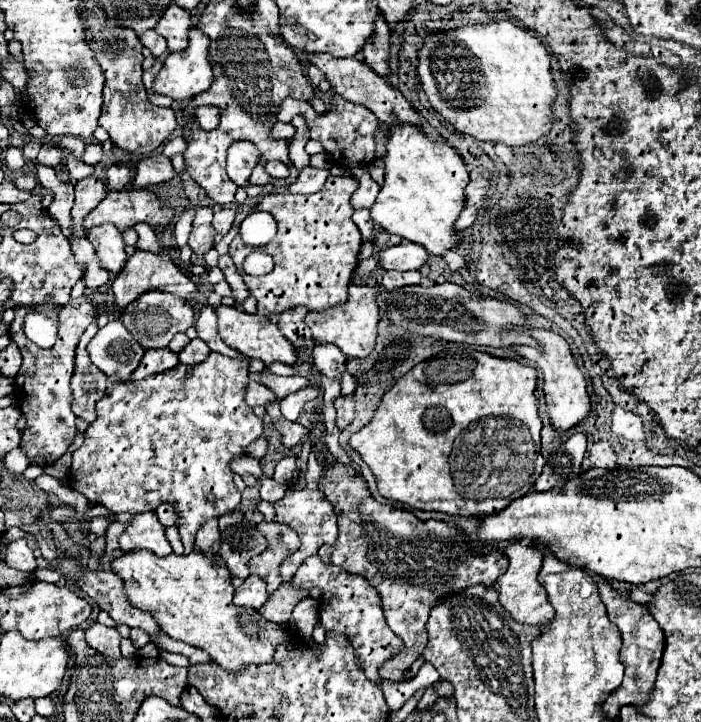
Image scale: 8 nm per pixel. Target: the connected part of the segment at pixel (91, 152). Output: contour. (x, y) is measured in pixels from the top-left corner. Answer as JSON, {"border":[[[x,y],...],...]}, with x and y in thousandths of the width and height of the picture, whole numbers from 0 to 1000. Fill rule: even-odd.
{"border":[[[128,198],[128,201],[123,201],[123,209],[120,209],[120,226],[137,229],[137,226],[143,226],[146,220],[147,208],[144,199]]]}

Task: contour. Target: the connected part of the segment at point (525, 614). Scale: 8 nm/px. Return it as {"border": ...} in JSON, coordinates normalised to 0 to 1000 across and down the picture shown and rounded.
{"border":[[[733,749],[719,760],[719,769],[728,777],[728,785],[719,796],[710,802],[710,824],[713,824],[713,838],[730,852],[733,860],[739,863],[753,863],[753,866],[767,866],[767,863],[782,863],[790,855],[790,841],[782,832],[779,816],[767,805],[767,794],[773,788],[773,763],[756,758],[753,752]]]}

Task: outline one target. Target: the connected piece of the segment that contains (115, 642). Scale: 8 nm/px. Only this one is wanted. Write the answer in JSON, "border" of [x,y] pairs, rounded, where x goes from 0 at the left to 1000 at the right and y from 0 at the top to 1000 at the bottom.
{"border":[[[140,860],[123,871],[123,891],[140,904],[160,913],[171,913],[171,885],[174,882],[165,871],[143,866]]]}

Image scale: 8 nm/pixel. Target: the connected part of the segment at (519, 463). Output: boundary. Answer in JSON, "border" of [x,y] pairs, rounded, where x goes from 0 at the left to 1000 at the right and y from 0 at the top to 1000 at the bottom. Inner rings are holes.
{"border":[[[653,483],[650,492],[622,492],[613,494],[602,503],[596,503],[591,511],[585,511],[576,522],[571,522],[565,528],[562,536],[556,536],[531,583],[516,591],[511,600],[505,600],[499,605],[499,616],[514,627],[514,633],[519,636],[519,641],[528,647],[528,652],[536,661],[539,669],[539,680],[545,688],[556,691],[556,694],[568,694],[568,697],[579,697],[588,705],[602,705],[602,708],[628,708],[628,711],[642,711],[642,713],[662,713],[662,716],[690,716],[690,713],[705,713],[713,711],[716,705],[722,705],[730,694],[753,686],[759,680],[759,672],[765,666],[765,661],[773,655],[776,647],[776,633],[770,627],[770,594],[773,594],[773,583],[767,578],[767,564],[765,564],[765,550],[762,550],[762,539],[765,539],[765,511],[756,506],[745,506],[733,497],[713,497],[713,494],[702,494],[696,489],[679,486],[679,483]],[[653,608],[653,655],[648,661],[645,655],[645,644],[642,644],[642,627],[648,622],[648,614]]]}

